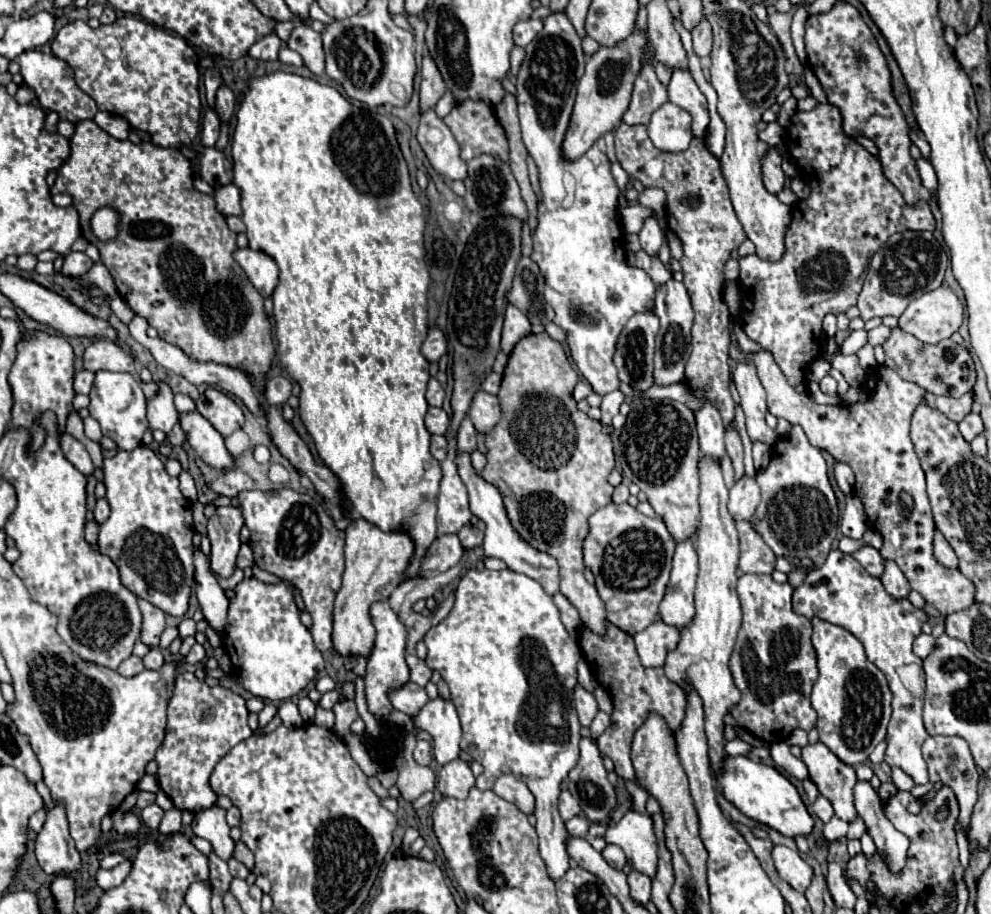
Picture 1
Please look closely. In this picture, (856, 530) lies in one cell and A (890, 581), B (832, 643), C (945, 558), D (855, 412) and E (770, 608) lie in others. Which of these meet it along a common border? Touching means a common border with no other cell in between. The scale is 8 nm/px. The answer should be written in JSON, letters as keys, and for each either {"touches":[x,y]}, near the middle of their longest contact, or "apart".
{"A":"apart","B":"apart","C":"apart","D":{"touches":[863,507]},"E":"apart"}

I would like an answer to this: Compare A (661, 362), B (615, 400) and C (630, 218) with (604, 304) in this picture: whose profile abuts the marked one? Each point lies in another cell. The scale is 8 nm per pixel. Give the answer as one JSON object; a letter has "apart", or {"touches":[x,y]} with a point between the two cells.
{"A":{"touches":[654,297]},"B":{"touches":[609,391]},"C":{"touches":[618,221]}}

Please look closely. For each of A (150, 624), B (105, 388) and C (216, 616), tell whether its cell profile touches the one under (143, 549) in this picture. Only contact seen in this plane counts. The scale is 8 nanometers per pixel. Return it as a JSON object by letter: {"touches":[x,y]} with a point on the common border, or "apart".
{"A":{"touches":[153,604]},"B":{"touches":[131,449]},"C":{"touches":[193,567]}}

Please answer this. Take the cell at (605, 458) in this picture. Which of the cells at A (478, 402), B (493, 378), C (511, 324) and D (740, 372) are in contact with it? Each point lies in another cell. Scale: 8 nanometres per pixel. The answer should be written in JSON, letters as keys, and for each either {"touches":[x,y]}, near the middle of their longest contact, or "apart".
{"A":{"touches":[500,414]},"B":{"touches":[500,384]},"C":{"touches":[519,340]},"D":"apart"}

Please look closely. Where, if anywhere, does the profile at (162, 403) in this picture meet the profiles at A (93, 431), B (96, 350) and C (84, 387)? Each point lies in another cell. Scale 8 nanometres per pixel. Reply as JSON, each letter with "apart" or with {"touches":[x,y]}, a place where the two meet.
{"A":"apart","B":{"touches":[155,393]},"C":"apart"}

